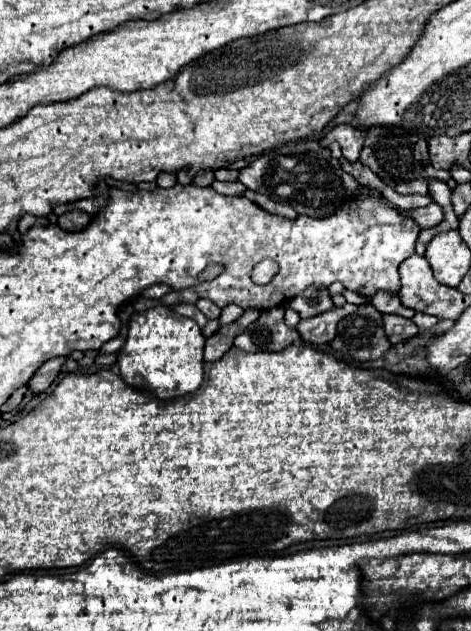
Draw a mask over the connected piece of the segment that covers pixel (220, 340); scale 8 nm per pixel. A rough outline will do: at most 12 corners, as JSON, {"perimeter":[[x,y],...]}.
{"perimeter":[[257,309],[221,325],[205,341],[205,361],[219,361],[233,339],[259,317]]}

